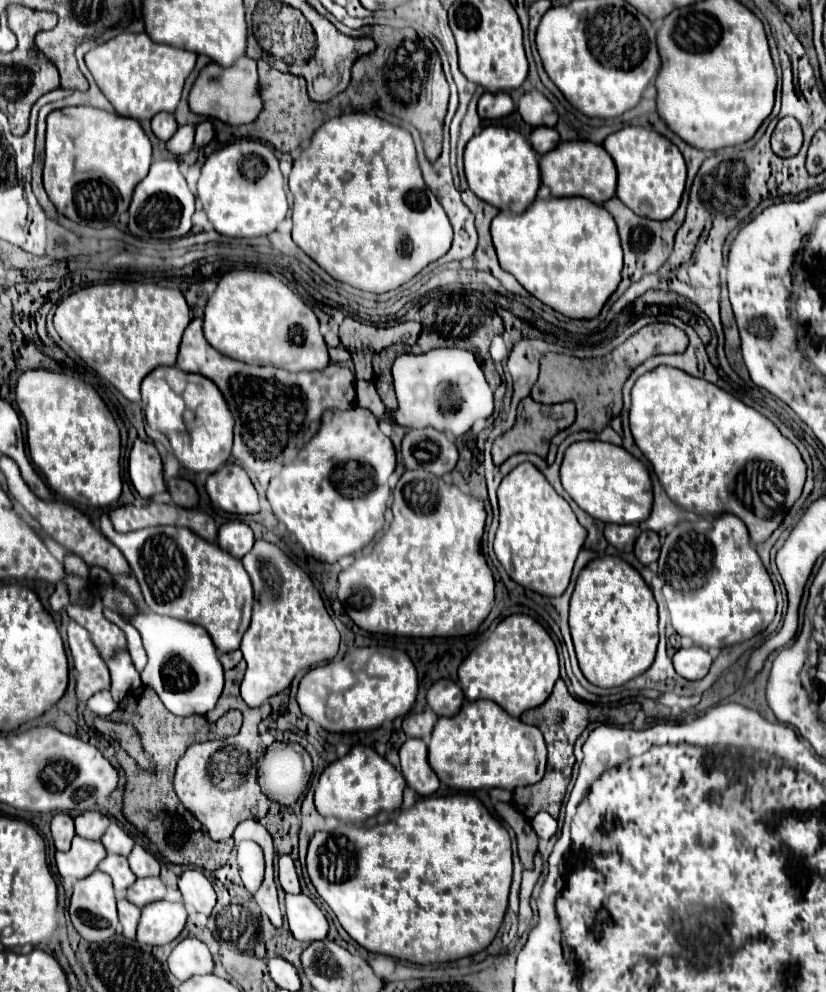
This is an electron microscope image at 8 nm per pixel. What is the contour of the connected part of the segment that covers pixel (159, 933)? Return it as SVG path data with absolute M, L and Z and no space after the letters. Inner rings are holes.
M159 900L151 902L141 910L141 920L137 926L137 942L161 946L175 940L187 920L187 910L183 904Z

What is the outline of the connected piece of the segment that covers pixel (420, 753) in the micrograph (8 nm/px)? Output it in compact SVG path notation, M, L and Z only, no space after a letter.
M409 738L399 750L399 758L403 778L419 796L431 796L437 792L439 778L427 762L427 744L423 740Z

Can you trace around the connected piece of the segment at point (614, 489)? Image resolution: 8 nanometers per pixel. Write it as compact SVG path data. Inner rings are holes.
M599 440L571 444L561 462L561 484L581 510L605 524L637 524L651 514L653 488L647 468L615 444Z

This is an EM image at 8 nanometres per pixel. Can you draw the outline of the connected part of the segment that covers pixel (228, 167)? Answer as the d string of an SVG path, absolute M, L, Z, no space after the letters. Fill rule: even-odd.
M237 140L213 152L203 164L197 198L213 228L231 238L257 238L271 234L287 214L285 178L275 154L259 140Z

